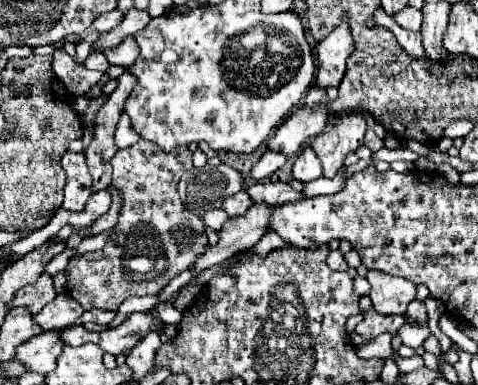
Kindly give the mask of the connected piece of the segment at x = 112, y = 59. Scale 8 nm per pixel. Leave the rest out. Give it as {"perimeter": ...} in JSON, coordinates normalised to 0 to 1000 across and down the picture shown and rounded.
{"perimeter":[[[266,91],[249,122],[232,122],[232,127],[211,127],[215,143],[224,148],[228,169],[253,169],[253,174],[270,174],[282,164],[282,153],[291,148],[291,122],[287,122],[287,106],[278,91]]]}

